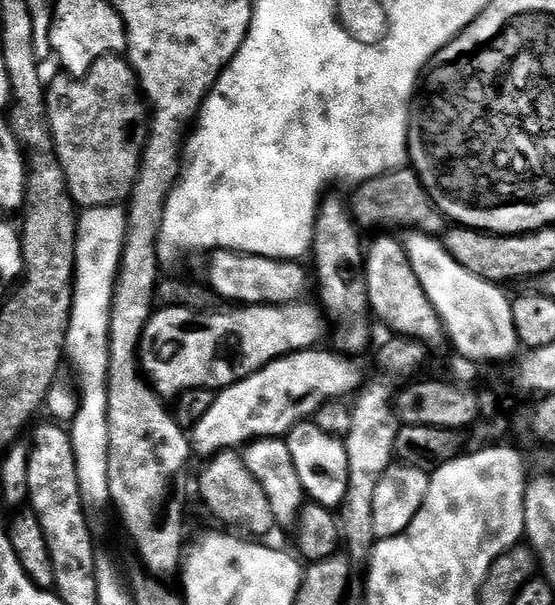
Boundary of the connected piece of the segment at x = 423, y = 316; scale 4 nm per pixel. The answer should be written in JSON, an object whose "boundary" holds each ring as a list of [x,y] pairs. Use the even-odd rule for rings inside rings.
{"boundary":[[[399,236],[376,237],[372,246],[367,246],[364,255],[364,278],[371,312],[376,312],[377,319],[385,321],[392,328],[393,334],[432,343],[436,336],[444,333],[438,311],[434,311],[426,291],[422,291],[422,283],[418,275],[414,275],[414,267],[410,267],[410,259]]]}

